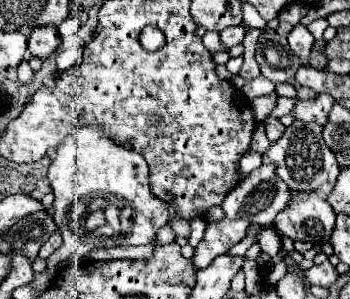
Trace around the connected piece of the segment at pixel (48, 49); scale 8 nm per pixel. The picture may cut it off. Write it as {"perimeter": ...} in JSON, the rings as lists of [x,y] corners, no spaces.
{"perimeter":[[[54,26],[32,30],[30,38],[28,38],[30,54],[40,58],[40,60],[46,60],[58,48],[58,44],[60,44],[60,38],[58,38]]]}

